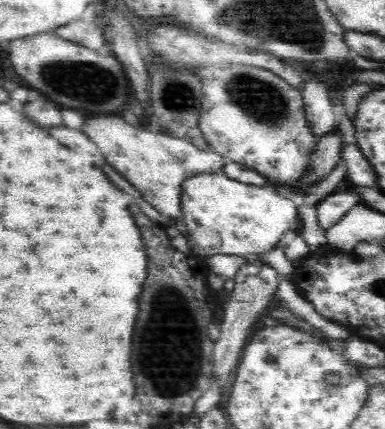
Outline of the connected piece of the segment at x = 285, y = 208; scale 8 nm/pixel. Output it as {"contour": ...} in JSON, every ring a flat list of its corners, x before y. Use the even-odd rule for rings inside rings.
{"contour":[[192,173,180,185,180,217,186,223,187,241,193,254,210,257,216,254,239,255,261,254,274,249,280,237,290,229,298,226,297,208,288,198,276,194,272,187,240,183,226,174]]}

